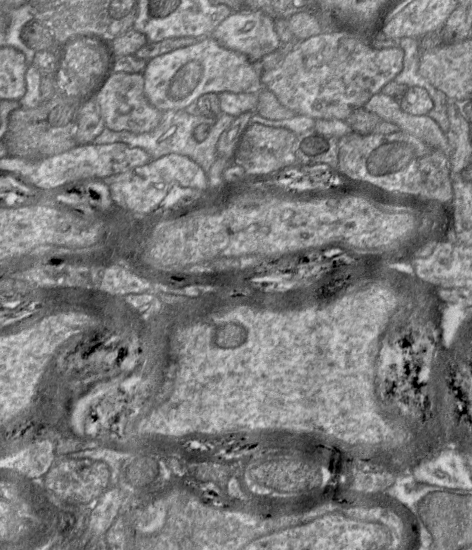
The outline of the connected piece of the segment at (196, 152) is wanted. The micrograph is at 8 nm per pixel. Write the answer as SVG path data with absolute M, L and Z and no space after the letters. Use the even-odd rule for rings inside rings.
M184 109L162 112L161 121L152 131L136 134L129 131L112 131L105 127L103 132L92 143L101 145L120 142L130 147L139 147L150 155L151 160L156 160L170 153L184 155L196 162L207 174L217 158L217 142L220 135L232 124L236 117L223 112L218 118L210 118L203 114L194 116L187 113ZM200 124L210 126L209 135L202 142L198 142L194 136L194 129Z

